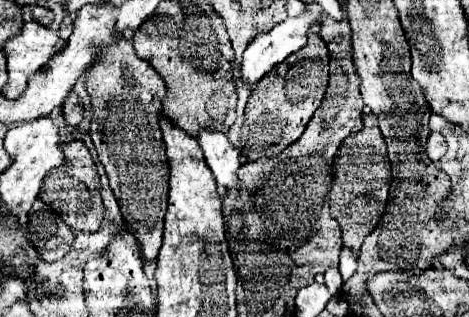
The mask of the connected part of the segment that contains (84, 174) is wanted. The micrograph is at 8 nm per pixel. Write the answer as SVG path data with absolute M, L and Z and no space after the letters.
M83 141L63 143L61 149L65 153L65 165L59 165L57 169L53 169L53 173L49 173L45 177L45 181L41 183L39 197L41 197L41 201L45 201L51 209L55 209L61 215L61 219L71 227L73 233L77 233L77 231L95 233L101 229L105 207L103 207L103 199L101 199L99 175L97 175L95 163L91 159L91 153Z

